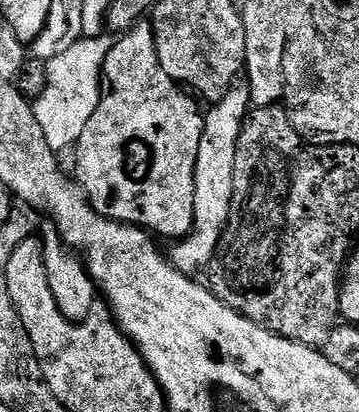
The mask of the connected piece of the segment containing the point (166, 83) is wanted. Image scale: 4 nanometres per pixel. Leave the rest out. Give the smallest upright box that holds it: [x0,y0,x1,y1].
[73,21,205,241]

